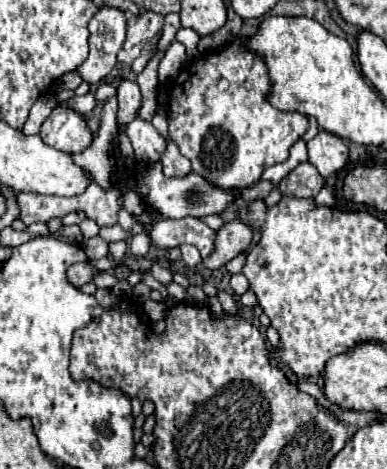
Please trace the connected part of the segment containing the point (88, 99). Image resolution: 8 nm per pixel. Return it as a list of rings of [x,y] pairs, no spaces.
[[[90,90],[88,94],[84,94],[84,96],[74,96],[74,98],[70,98],[68,102],[64,102],[64,104],[60,104],[60,106],[72,108],[72,110],[80,112],[82,116],[88,116],[88,114],[92,114],[92,110],[96,108],[96,104],[98,104],[96,94],[94,94],[94,90]]]

